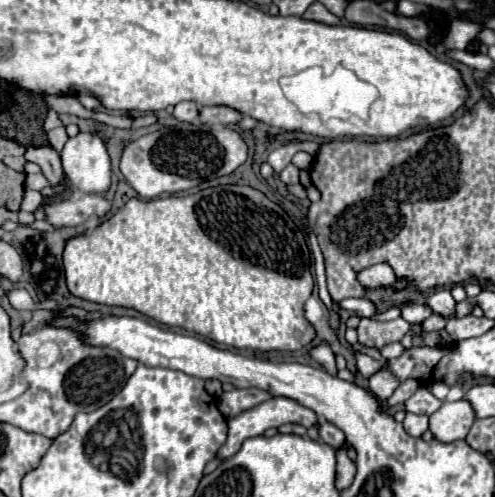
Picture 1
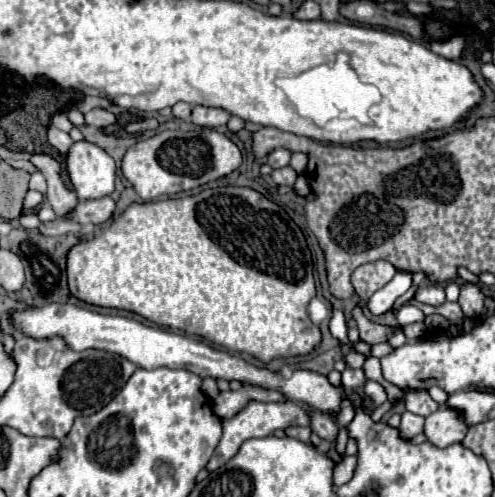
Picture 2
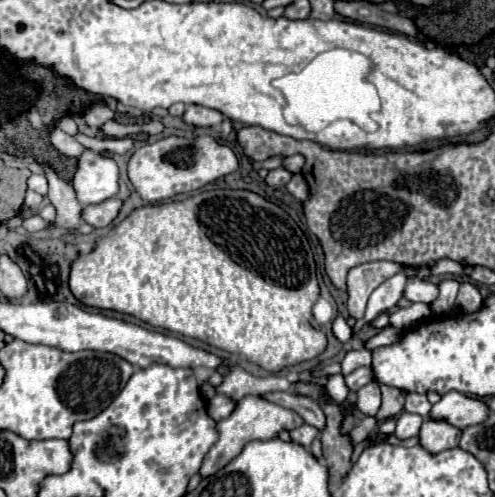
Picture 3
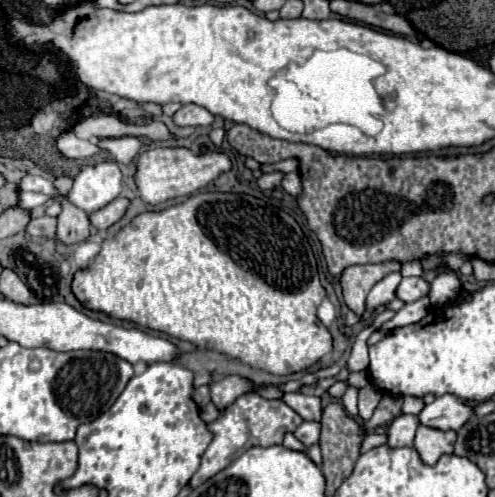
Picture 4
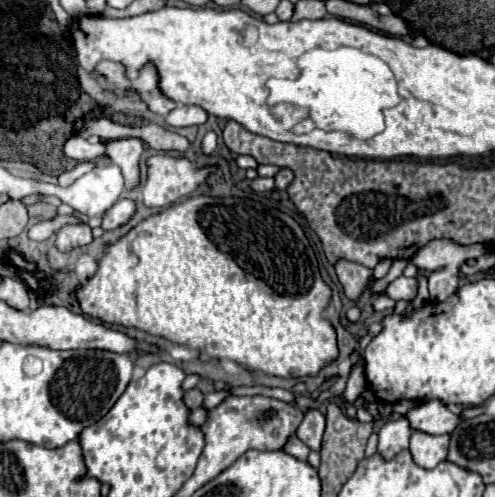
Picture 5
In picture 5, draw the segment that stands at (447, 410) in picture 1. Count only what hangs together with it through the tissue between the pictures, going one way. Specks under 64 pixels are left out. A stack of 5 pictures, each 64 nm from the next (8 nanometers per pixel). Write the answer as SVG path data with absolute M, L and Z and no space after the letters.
M412 432L410 446L408 446L414 464L420 468L436 468L440 460L448 454L448 434L442 436L428 436L424 432Z

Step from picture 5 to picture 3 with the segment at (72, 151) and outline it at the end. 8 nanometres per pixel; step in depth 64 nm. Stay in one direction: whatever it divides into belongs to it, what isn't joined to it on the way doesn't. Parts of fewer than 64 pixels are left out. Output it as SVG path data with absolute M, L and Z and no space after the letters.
M56 128L56 130L52 132L50 142L52 142L52 146L54 146L58 152L62 152L64 156L70 156L70 158L78 158L78 156L86 150L86 148L82 148L82 144L80 144L74 136L62 132L60 128Z

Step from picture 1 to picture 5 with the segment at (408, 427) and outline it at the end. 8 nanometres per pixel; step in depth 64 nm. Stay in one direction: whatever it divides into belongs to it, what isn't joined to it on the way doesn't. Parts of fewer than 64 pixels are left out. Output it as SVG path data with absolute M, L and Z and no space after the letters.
M404 418L386 422L378 430L378 450L376 452L382 456L382 460L392 460L398 452L408 448L410 434L412 430L408 428L408 422Z

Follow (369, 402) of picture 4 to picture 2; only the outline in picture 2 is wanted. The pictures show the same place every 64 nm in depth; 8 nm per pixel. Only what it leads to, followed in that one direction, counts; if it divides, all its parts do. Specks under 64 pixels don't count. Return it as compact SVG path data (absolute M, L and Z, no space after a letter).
M368 380L366 386L364 386L364 398L370 400L372 406L380 406L380 404L386 402L386 392L384 392L384 388L378 382Z

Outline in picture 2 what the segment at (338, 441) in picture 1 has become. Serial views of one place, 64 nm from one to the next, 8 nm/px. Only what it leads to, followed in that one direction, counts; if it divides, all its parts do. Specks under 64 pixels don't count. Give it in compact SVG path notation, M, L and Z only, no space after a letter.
M304 406L304 408L306 408L308 414L310 414L310 428L312 428L322 440L328 440L328 442L336 440L338 428L336 428L336 424L332 422L332 418L330 418L328 414L322 414L320 410L310 408L310 406Z

